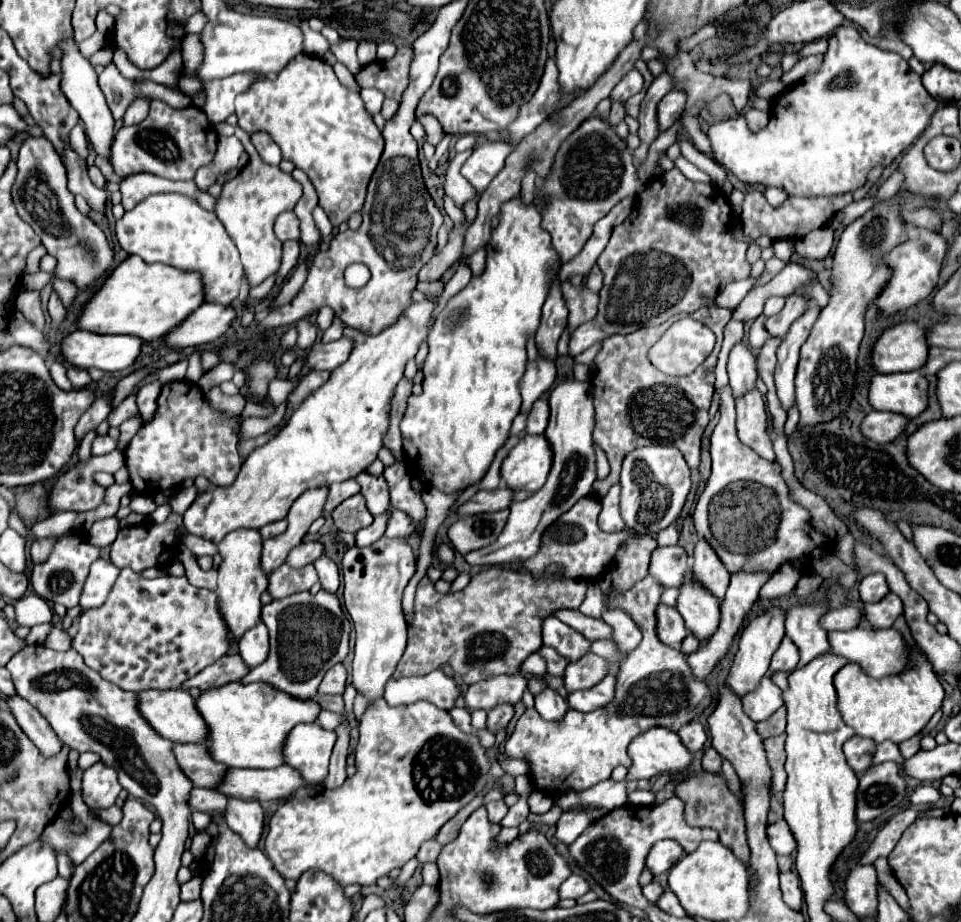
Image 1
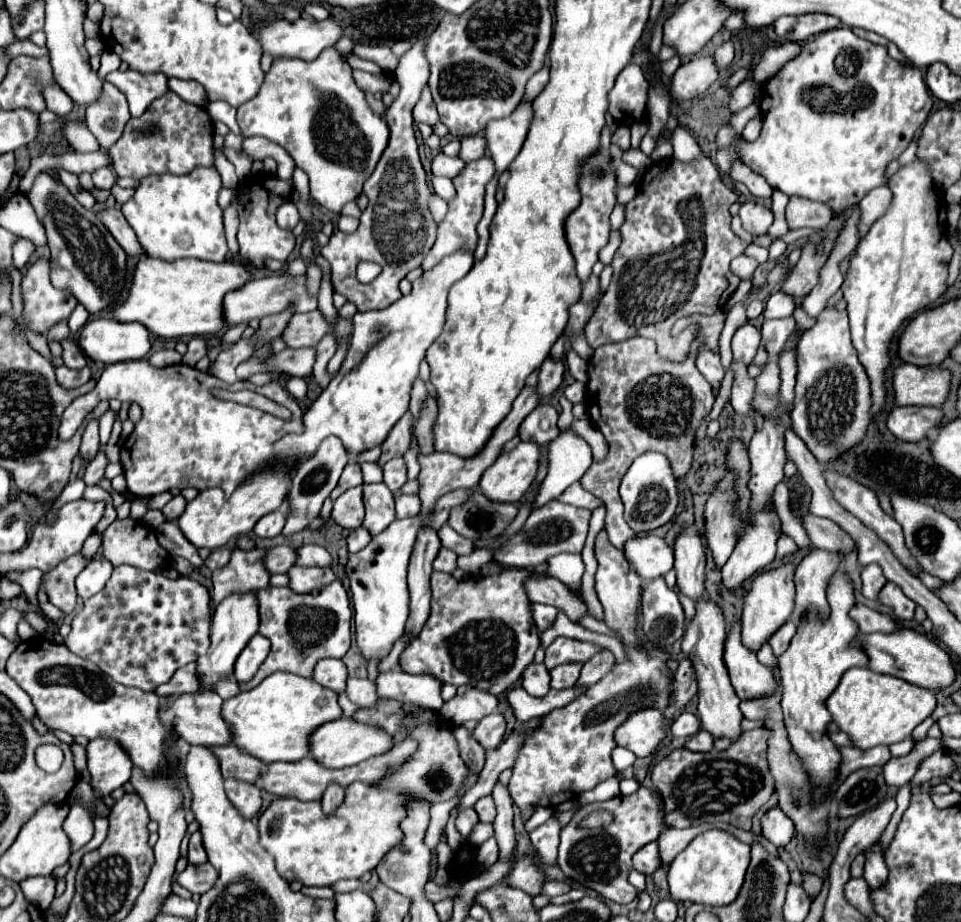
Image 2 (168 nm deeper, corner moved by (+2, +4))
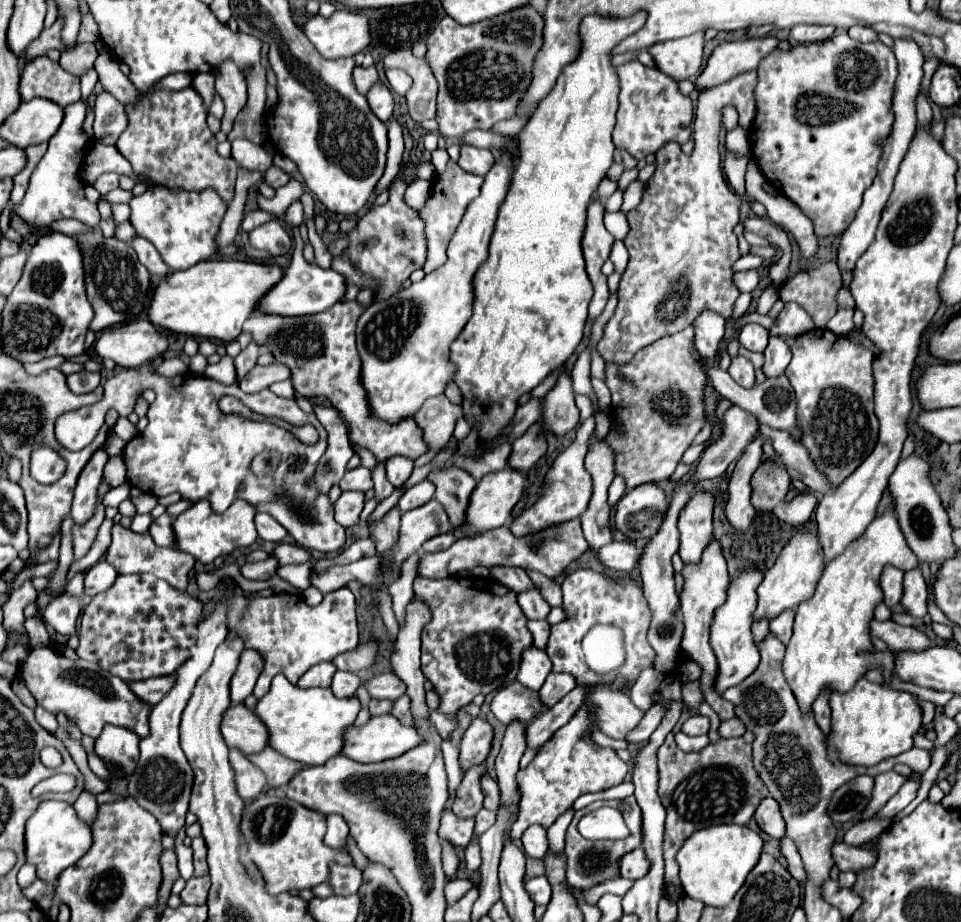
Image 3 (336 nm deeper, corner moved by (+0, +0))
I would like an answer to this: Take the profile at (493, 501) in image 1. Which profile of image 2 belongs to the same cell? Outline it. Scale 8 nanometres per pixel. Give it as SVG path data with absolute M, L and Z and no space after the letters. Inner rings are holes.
M453 490L441 496L435 502L435 508L429 516L413 516L395 520L383 530L379 536L371 540L367 548L363 548L357 554L349 556L347 562L347 576L351 580L351 594L353 594L353 608L355 608L355 628L357 628L357 646L361 648L361 654L371 658L385 658L395 644L395 640L401 638L407 616L409 616L409 592L407 592L407 564L417 540L417 534L421 528L431 526L433 530L439 530L447 518L449 510L453 506L459 506L467 500L467 490Z

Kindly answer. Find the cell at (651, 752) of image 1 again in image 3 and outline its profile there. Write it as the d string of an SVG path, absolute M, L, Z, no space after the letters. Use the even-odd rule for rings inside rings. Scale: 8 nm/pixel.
M595 688L585 700L589 706L597 706L597 726L603 734L615 740L627 740L627 734L637 728L645 712L633 704L627 694L611 692L605 688Z

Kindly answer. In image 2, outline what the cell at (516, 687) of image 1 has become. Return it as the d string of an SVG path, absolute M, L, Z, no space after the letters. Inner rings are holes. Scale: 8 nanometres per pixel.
M469 688L463 696L455 696L453 700L445 702L443 708L439 710L439 716L447 724L459 726L465 720L481 720L487 714L495 712L495 708L497 708L497 696L477 688Z

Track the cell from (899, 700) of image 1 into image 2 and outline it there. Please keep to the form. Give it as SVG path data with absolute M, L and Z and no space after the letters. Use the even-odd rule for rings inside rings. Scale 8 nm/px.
M851 668L843 674L839 686L835 688L835 692L829 696L829 700L825 702L827 710L831 712L833 720L837 722L837 726L851 736L851 742L855 748L873 748L873 746L891 746L895 742L901 742L905 738L911 736L911 732L915 730L917 724L921 724L927 716L931 716L931 712L935 710L935 692L921 688L921 686L913 686L901 678L895 676L883 676L883 674L875 674L869 668Z

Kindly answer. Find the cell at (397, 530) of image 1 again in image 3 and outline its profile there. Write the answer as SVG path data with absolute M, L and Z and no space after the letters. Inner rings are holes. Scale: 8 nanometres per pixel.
M423 480L415 486L411 486L399 500L399 508L401 512L409 512L413 508L419 508L419 504L425 504L429 498L433 498L435 494L435 488L433 488L433 482L429 480Z

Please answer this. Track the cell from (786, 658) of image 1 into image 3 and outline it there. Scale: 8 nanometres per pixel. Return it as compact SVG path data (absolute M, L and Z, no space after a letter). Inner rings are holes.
M783 612L783 616L777 616L777 620L771 622L771 632L783 644L787 644L791 640L791 634L793 634L793 618L795 618L795 612Z

